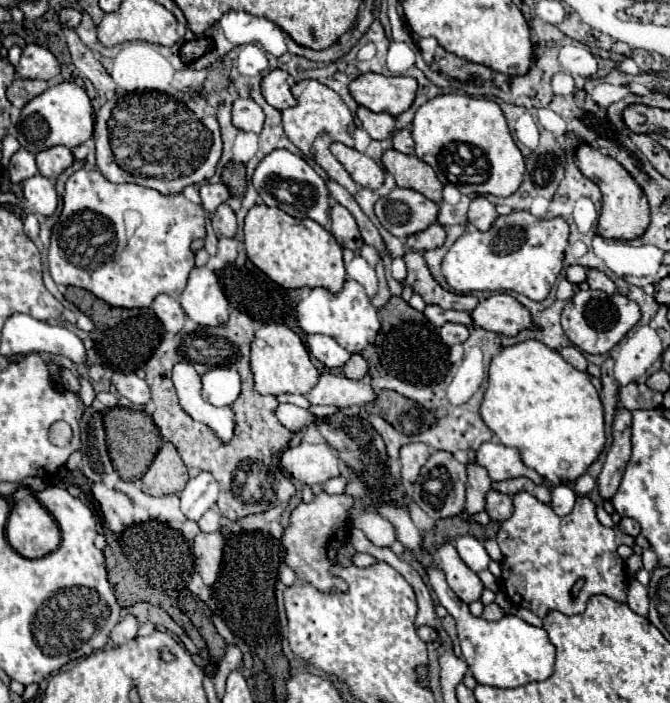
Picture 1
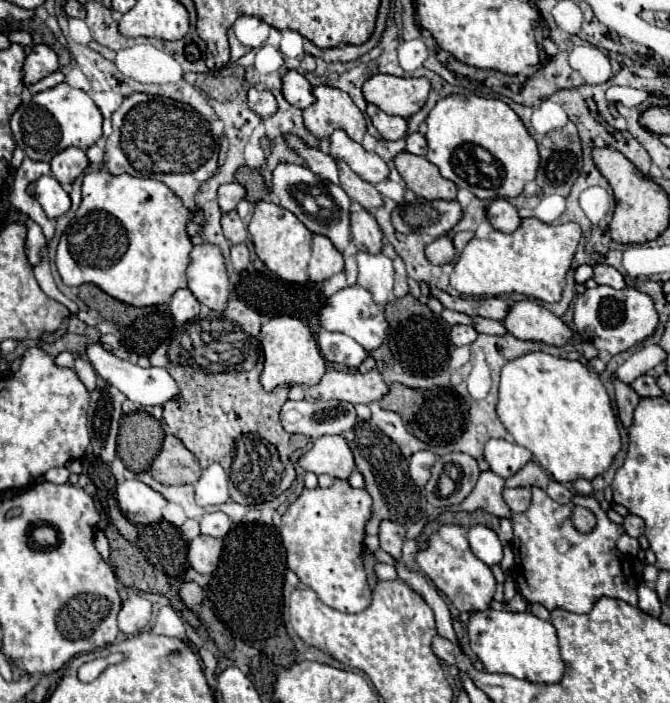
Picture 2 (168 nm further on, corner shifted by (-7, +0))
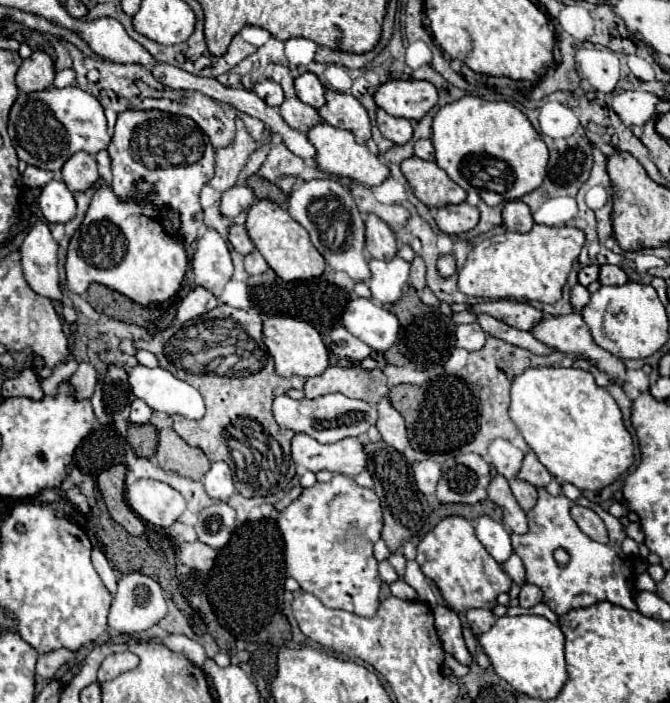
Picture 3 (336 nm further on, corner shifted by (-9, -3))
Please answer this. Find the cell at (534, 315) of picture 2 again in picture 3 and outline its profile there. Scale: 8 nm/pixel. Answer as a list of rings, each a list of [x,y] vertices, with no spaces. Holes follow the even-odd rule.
[[[573,312],[573,314],[567,314],[567,316],[543,316],[543,320],[539,320],[539,324],[535,324],[535,328],[531,328],[531,334],[539,342],[547,344],[549,348],[555,348],[555,350],[565,352],[565,354],[573,354],[575,358],[585,358],[593,366],[597,366],[603,372],[607,372],[615,384],[619,384],[619,386],[625,384],[625,380],[627,380],[625,372],[627,370],[625,370],[623,362],[619,358],[615,358],[611,352],[607,352],[605,348],[601,348],[601,346],[595,344],[595,340],[591,338],[591,332],[587,328],[587,324],[581,318],[581,314]]]

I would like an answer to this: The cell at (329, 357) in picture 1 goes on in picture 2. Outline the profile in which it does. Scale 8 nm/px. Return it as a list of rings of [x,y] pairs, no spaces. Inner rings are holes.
[[[321,329],[319,333],[319,347],[327,361],[341,363],[347,367],[359,367],[367,357],[367,351],[355,339],[351,339],[349,335],[333,333],[325,329]]]

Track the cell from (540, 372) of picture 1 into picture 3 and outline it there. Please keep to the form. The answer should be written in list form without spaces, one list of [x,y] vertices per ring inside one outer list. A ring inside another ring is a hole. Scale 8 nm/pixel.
[[[527,368],[523,374],[513,378],[511,384],[511,406],[509,418],[515,422],[523,434],[527,446],[535,452],[539,462],[557,478],[561,484],[571,482],[579,490],[603,490],[613,480],[617,480],[633,464],[633,440],[627,432],[621,410],[611,398],[611,394],[597,386],[593,374],[581,368]]]

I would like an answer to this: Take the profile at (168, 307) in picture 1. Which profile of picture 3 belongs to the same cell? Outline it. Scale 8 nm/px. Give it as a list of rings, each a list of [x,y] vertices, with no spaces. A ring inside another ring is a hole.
[[[193,288],[185,298],[181,299],[176,319],[185,323],[191,318],[197,318],[197,316],[213,310],[217,304],[219,304],[219,300],[211,292],[207,292],[205,288]]]

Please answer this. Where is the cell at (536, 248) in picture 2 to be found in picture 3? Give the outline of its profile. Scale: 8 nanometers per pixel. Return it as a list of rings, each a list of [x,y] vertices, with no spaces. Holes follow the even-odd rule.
[[[535,224],[531,232],[503,232],[485,238],[473,246],[463,270],[459,272],[459,290],[475,298],[513,298],[553,304],[561,298],[563,286],[585,244],[585,232],[571,226],[551,228]]]

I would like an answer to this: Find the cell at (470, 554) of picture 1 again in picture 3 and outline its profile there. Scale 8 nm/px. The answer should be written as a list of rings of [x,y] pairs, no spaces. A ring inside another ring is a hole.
[[[481,516],[475,522],[475,534],[479,538],[479,542],[485,546],[485,550],[499,562],[503,564],[511,554],[511,540],[507,530],[503,528],[501,522],[491,520],[489,516]]]

